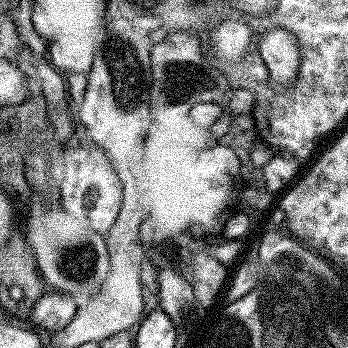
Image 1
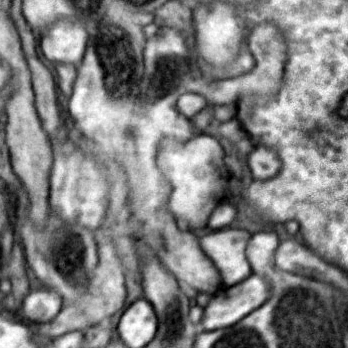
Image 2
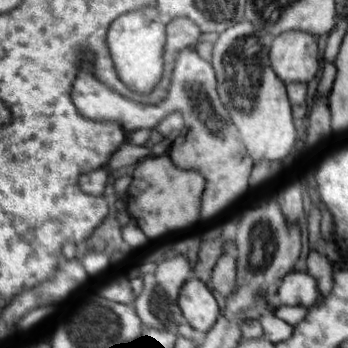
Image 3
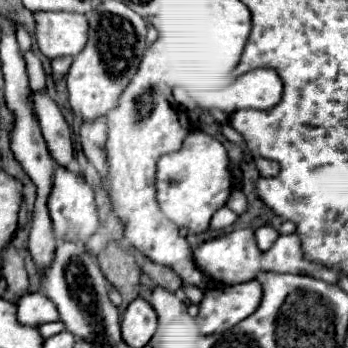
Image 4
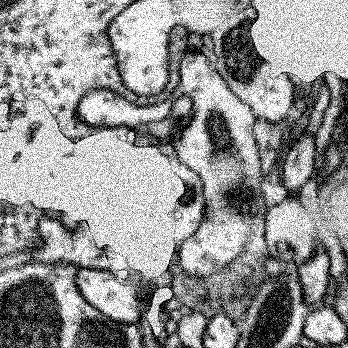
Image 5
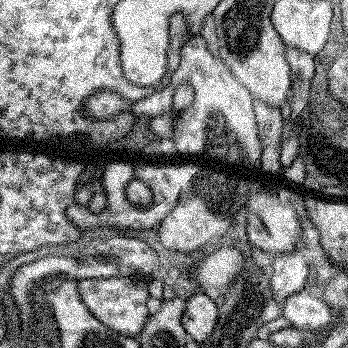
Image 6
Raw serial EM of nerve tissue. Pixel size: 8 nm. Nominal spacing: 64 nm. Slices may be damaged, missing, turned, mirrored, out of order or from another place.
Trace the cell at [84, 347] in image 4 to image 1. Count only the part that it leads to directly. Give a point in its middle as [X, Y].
[118, 347]

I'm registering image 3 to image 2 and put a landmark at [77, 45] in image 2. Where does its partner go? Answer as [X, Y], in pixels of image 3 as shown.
[281, 65]

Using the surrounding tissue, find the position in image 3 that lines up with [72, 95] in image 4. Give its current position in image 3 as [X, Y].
[291, 123]

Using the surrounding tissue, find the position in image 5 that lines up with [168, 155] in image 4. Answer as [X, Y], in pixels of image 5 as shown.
[191, 170]

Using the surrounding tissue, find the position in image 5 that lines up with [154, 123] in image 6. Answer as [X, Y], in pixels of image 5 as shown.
[155, 129]

